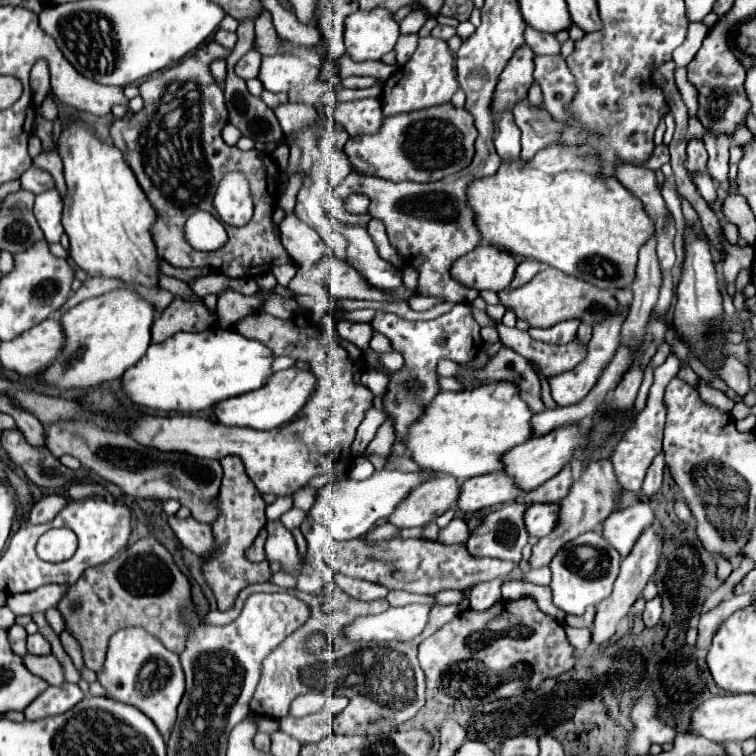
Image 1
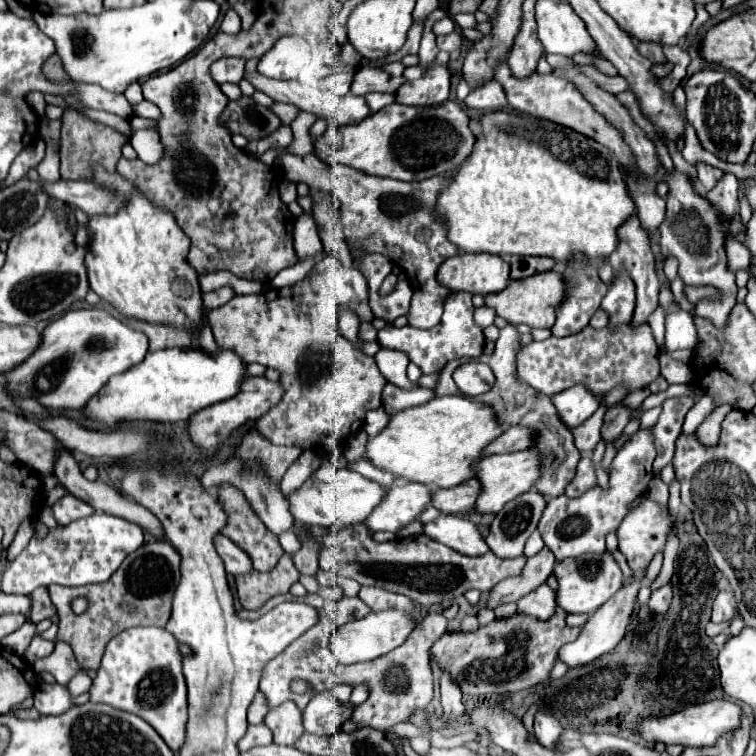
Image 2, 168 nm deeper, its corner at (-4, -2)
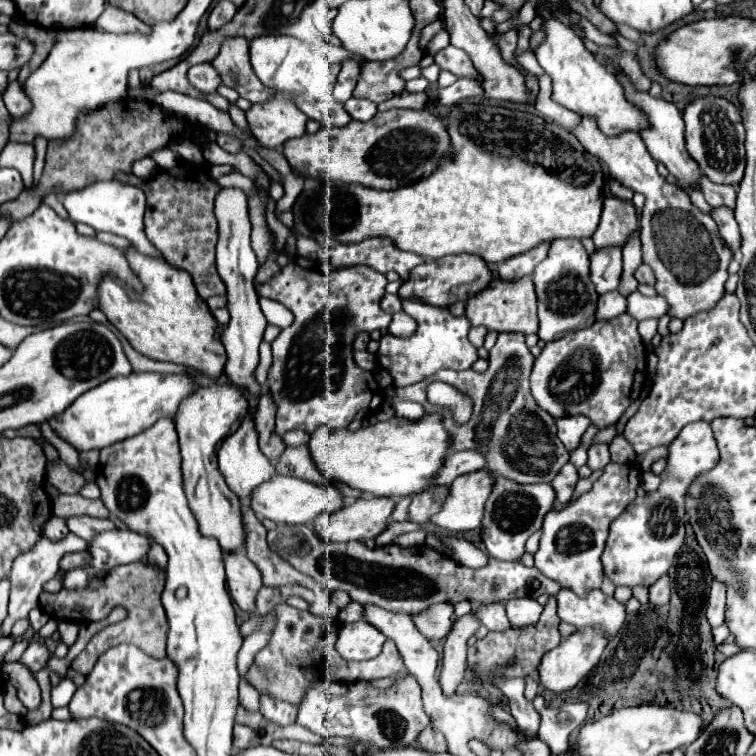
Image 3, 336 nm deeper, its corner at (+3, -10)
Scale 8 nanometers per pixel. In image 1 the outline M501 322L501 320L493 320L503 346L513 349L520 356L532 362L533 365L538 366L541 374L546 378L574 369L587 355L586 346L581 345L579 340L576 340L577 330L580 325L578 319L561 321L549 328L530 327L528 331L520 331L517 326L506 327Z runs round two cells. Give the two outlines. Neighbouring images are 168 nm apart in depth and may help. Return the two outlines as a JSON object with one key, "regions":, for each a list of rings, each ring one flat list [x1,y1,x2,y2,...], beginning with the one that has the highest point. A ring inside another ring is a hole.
{"regions":[[[571,319,568,321,561,321,549,328,530,327,528,332,532,339,536,339,542,343,564,345,570,341,576,340,579,325,580,322,578,319]],[[493,320,503,346,513,349,533,365,538,366,544,377,574,369,587,355,587,348,579,340,564,345,551,345,532,339,528,331,506,327,501,320]]]}

